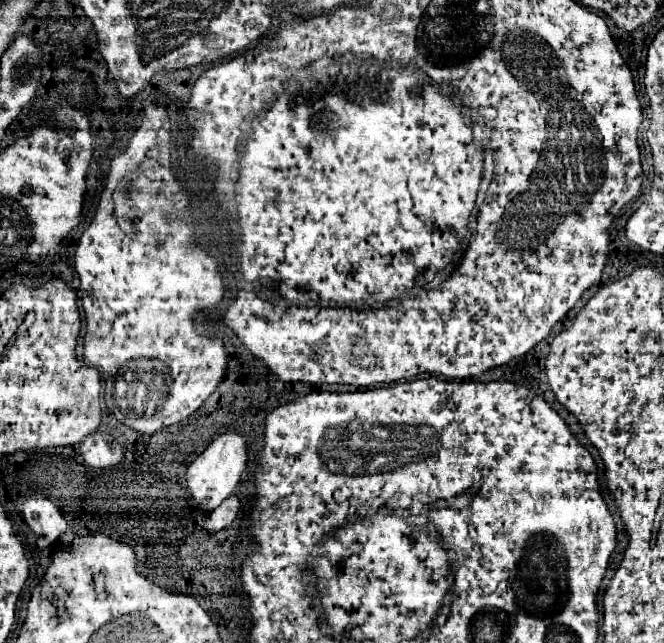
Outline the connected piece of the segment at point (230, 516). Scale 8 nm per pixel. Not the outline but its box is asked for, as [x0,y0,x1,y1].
[204,497,240,535]

